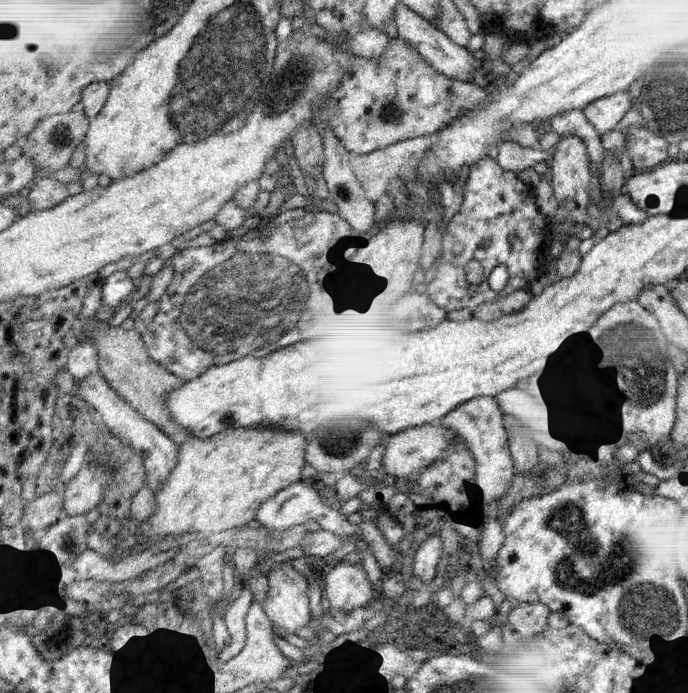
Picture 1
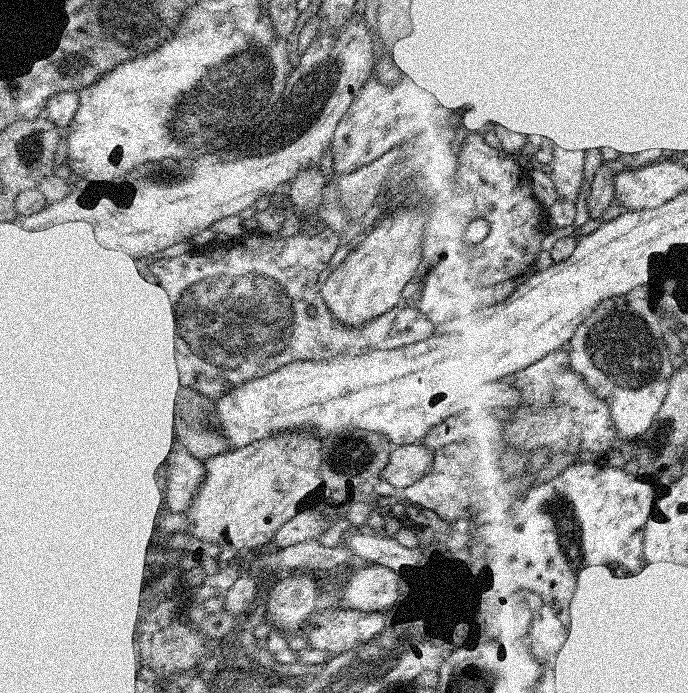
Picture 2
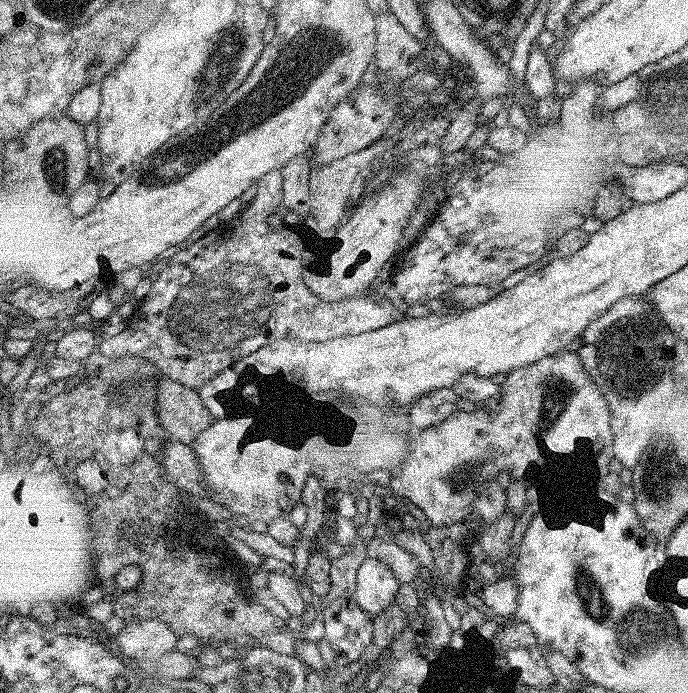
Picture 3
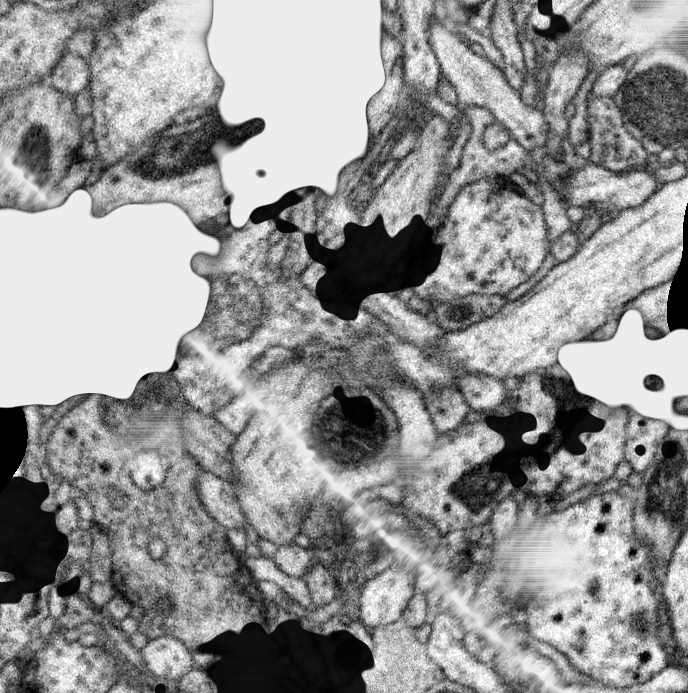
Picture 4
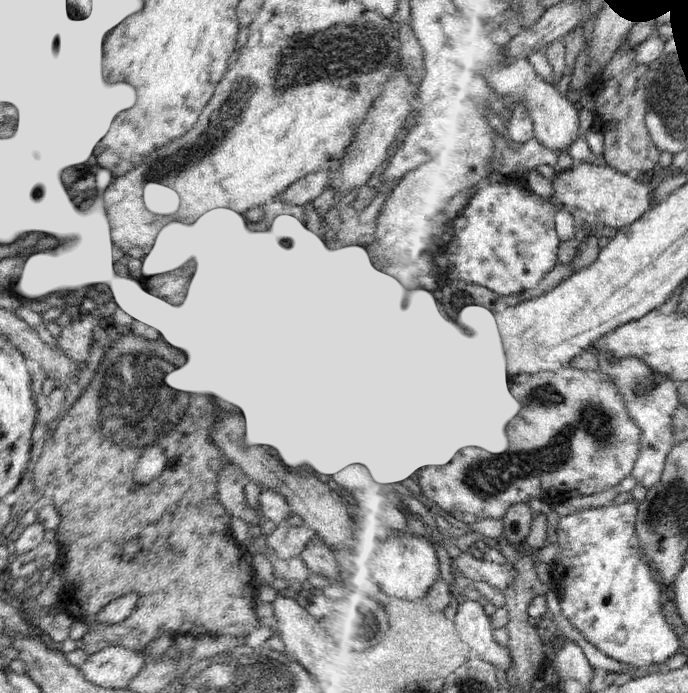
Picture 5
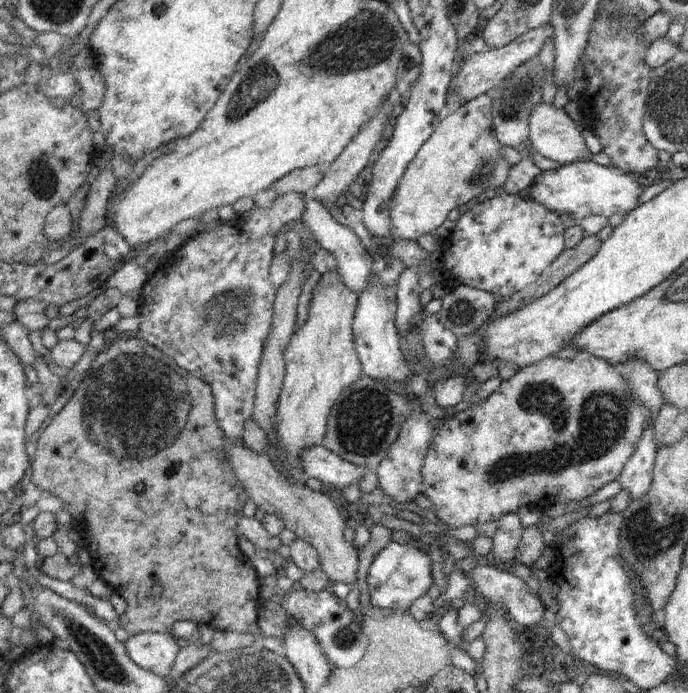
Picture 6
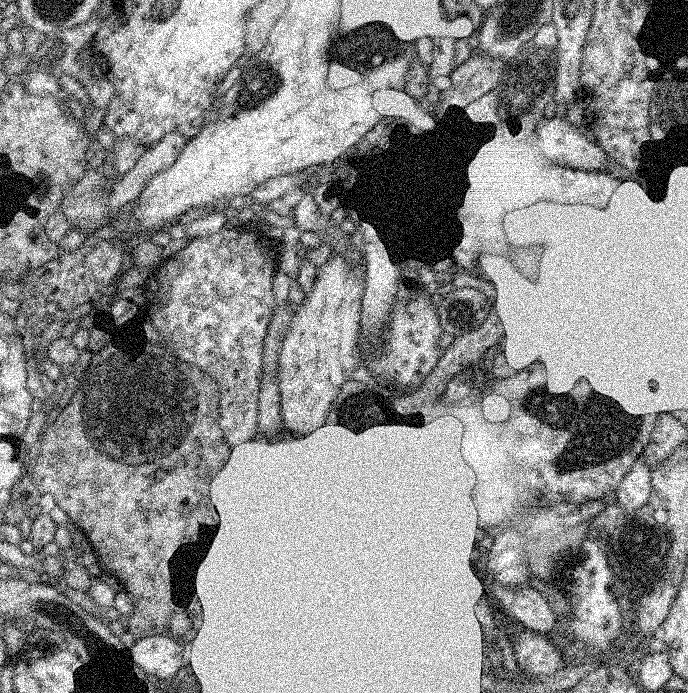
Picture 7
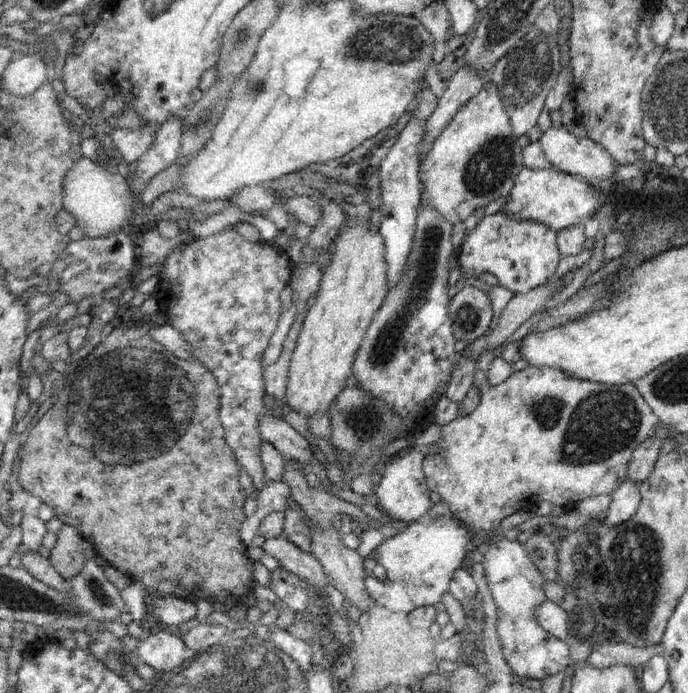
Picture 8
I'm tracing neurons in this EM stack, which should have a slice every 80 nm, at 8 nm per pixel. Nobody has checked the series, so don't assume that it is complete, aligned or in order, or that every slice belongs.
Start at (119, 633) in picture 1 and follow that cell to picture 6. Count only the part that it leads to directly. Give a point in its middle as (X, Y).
(156, 652)

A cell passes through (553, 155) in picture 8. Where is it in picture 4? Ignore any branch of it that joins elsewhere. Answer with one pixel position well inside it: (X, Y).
(477, 82)

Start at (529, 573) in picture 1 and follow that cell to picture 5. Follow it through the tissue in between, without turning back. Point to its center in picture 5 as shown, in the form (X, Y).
(603, 588)

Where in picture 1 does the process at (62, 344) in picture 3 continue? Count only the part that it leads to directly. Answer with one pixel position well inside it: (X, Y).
(84, 360)

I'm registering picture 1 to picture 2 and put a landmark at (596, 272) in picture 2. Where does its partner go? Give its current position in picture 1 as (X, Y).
(600, 282)

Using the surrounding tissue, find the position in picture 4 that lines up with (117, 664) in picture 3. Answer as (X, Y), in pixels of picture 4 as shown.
(144, 675)

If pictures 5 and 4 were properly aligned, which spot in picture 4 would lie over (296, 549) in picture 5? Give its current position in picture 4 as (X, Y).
(300, 571)

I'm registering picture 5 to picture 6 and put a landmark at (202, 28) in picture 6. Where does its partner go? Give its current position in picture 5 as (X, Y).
(186, 45)

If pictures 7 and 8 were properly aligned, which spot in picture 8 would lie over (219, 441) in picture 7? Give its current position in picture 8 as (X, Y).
(218, 438)

